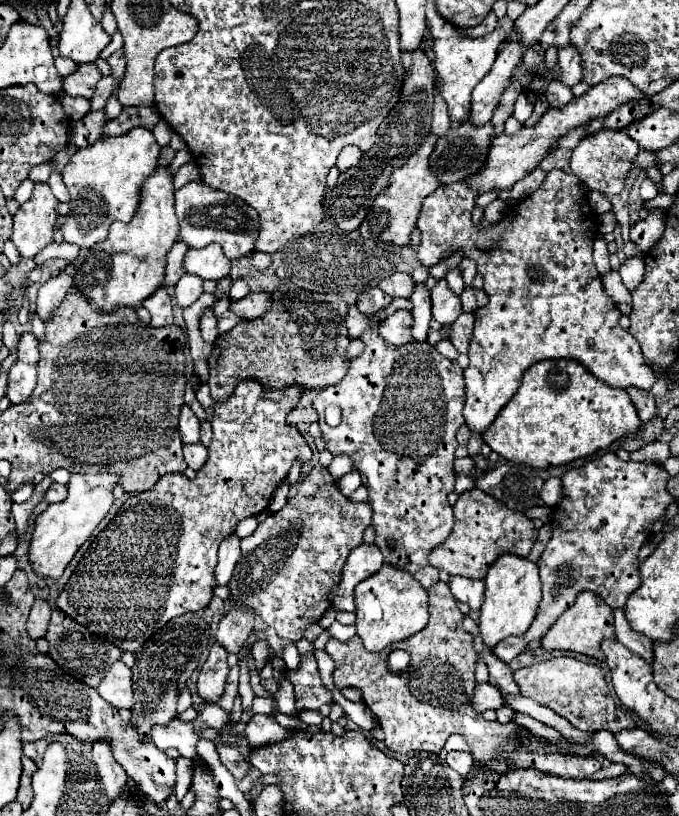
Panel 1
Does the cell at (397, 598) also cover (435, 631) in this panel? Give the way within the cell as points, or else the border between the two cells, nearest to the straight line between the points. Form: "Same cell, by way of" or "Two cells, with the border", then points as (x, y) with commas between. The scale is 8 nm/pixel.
Two cells, with the border (394, 646), (427, 626), (430, 619), (428, 590)

